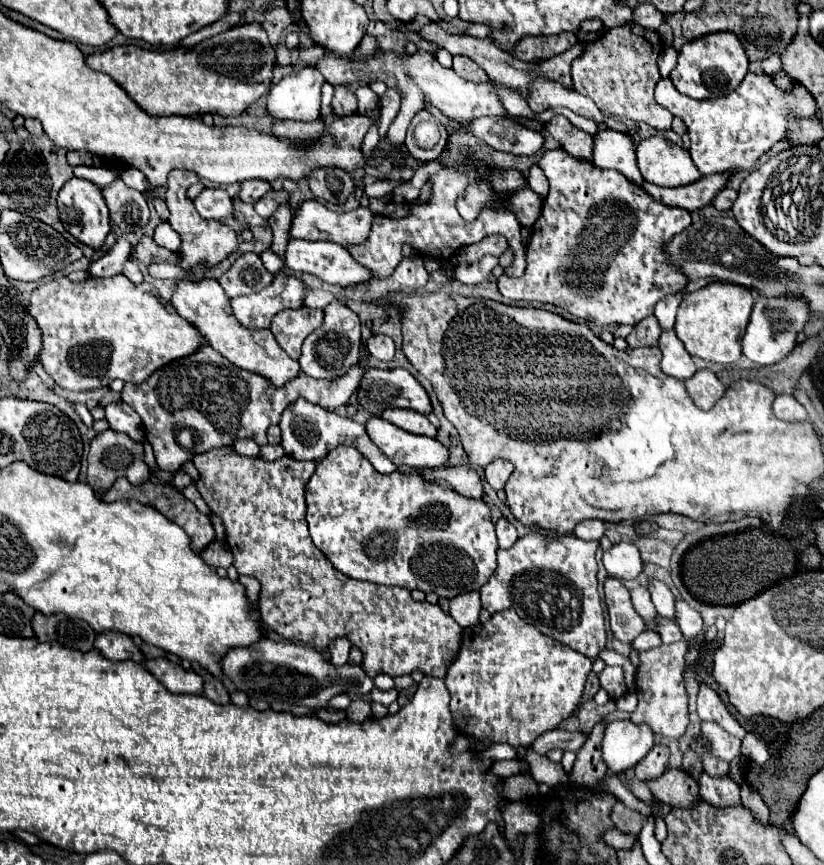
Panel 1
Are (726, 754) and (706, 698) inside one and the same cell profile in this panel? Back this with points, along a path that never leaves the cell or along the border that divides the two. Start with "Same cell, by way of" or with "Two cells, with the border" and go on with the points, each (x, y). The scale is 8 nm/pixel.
Two cells, with the border (703, 721), (716, 722), (717, 724), (719, 724), (719, 726), (722, 726), (725, 730), (727, 730), (729, 734), (732, 734), (733, 736), (742, 739)

